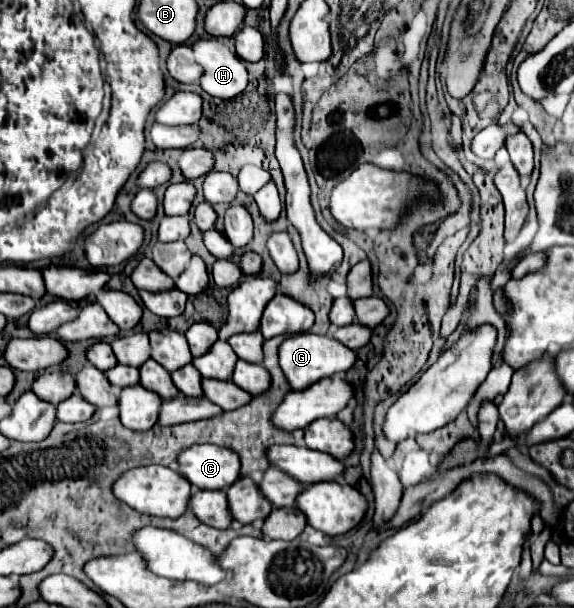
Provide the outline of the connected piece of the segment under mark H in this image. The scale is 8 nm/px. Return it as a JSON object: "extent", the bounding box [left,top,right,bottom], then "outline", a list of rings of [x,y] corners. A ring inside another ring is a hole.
{"extent":[191,39,247,99],"outline":[[[199,39],[191,49],[195,61],[203,67],[199,85],[205,93],[219,99],[233,99],[247,87],[247,69],[229,47],[217,39]]]}

